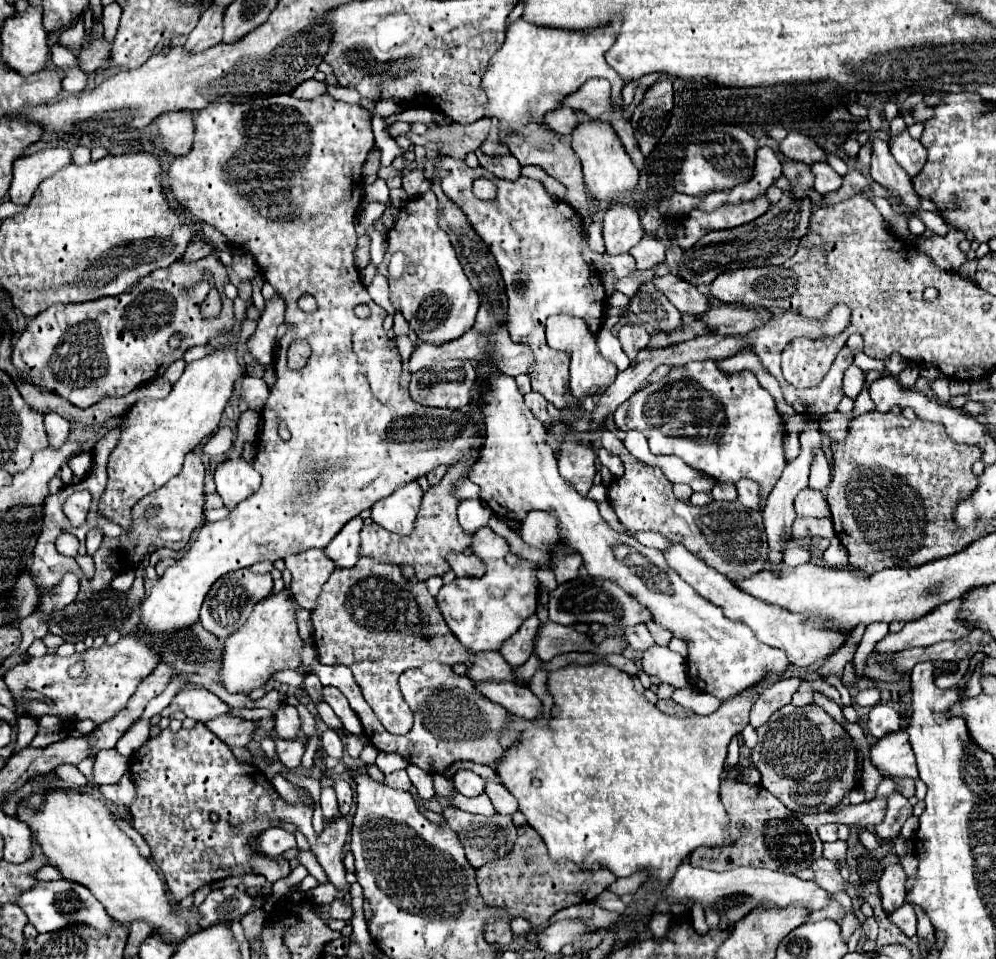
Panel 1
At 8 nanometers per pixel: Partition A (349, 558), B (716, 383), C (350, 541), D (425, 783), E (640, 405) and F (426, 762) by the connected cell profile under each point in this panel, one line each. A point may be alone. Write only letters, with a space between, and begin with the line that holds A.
A C
B E
D
F

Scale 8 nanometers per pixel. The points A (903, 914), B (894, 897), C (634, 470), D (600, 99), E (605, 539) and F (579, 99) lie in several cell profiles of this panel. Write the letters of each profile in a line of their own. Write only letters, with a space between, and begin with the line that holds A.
A
B
C
D F
E

